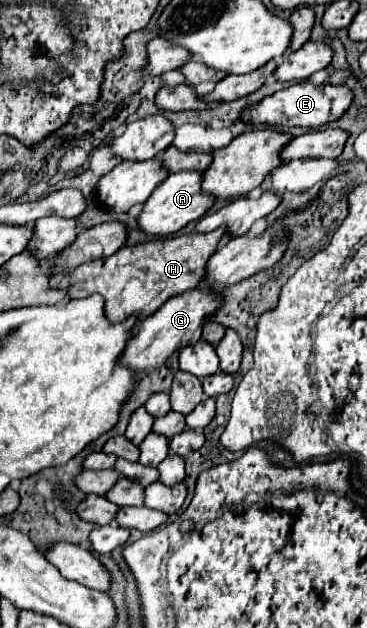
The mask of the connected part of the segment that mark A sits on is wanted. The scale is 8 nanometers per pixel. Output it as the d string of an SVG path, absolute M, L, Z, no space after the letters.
M185 170L185 172L169 174L169 178L163 184L159 184L159 188L145 202L145 208L139 214L139 228L153 236L169 236L179 232L189 222L203 218L217 198L213 194L203 192L201 182L203 182L203 172Z

